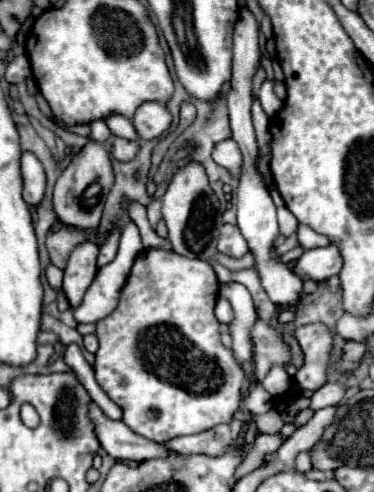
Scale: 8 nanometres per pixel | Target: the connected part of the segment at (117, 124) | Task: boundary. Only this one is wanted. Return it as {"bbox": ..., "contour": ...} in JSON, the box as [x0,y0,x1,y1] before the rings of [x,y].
{"bbox":[105,115,139,141],"contour":[[[109,115],[105,119],[107,127],[111,129],[111,133],[115,133],[117,137],[123,137],[123,139],[129,139],[129,141],[139,141],[137,137],[137,131],[133,129],[133,123],[127,119],[127,117],[121,117],[121,115]]]}

